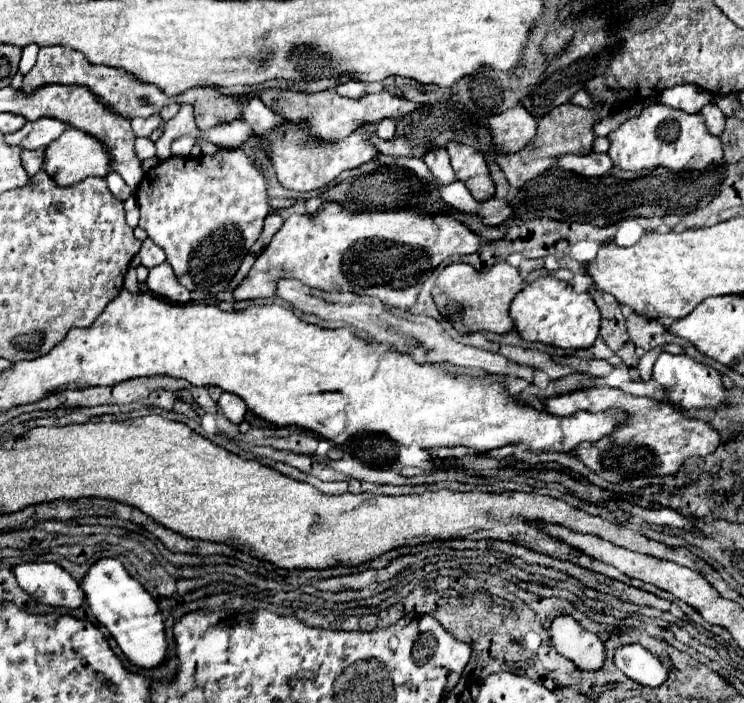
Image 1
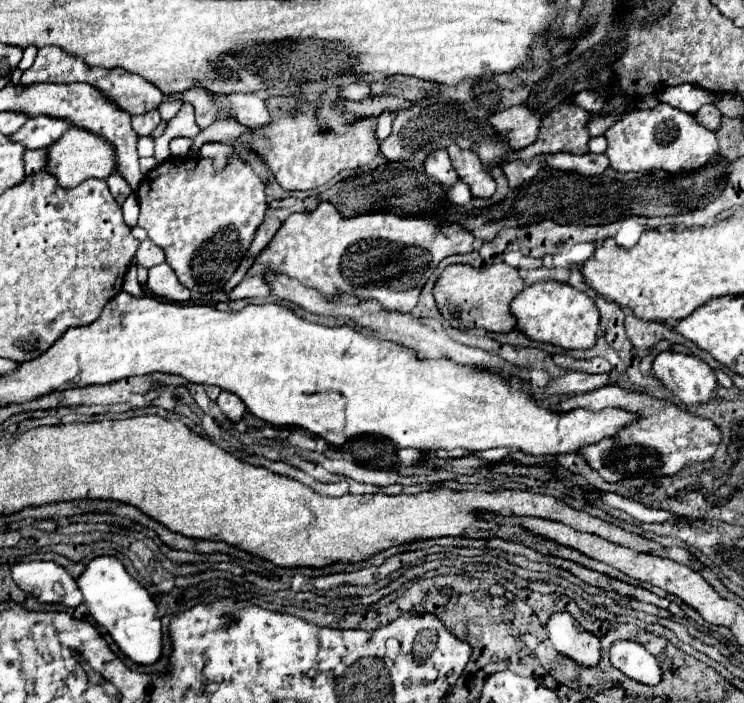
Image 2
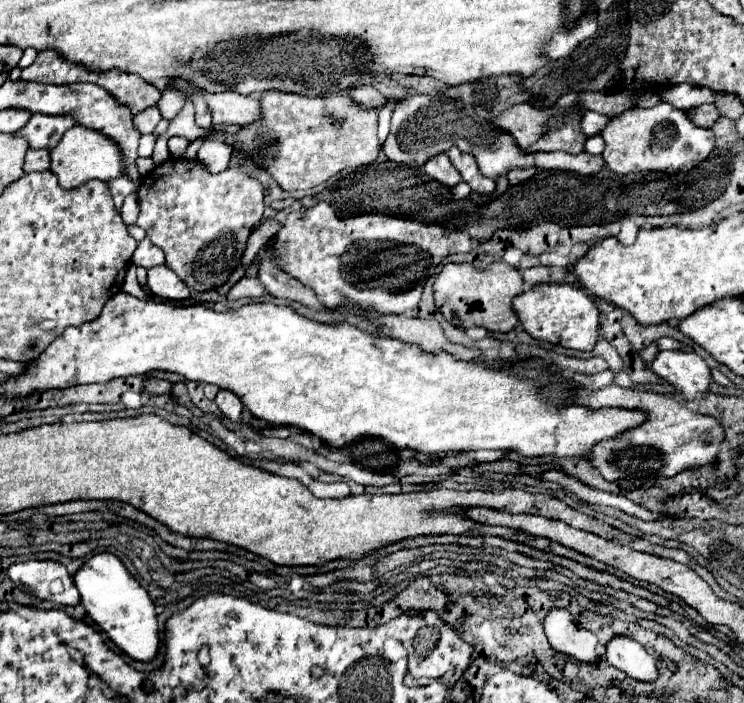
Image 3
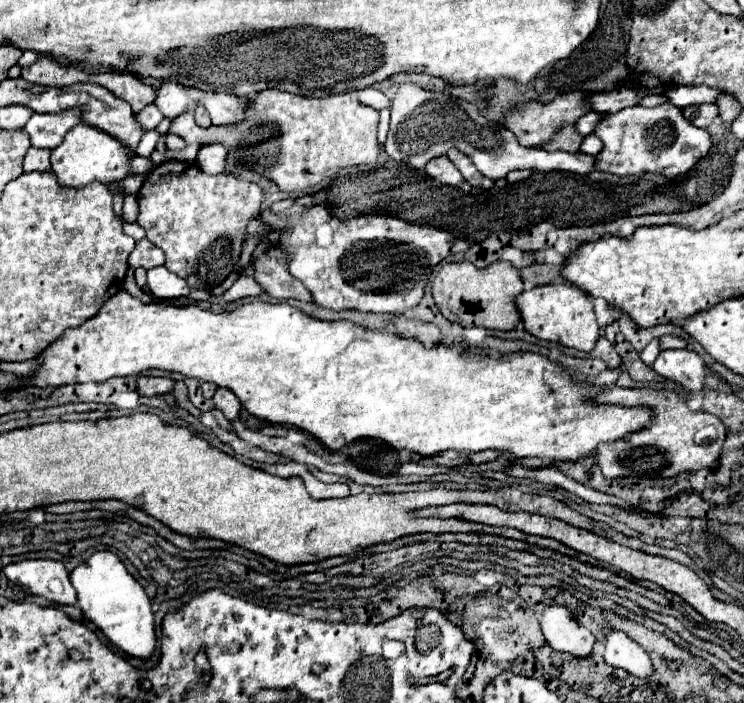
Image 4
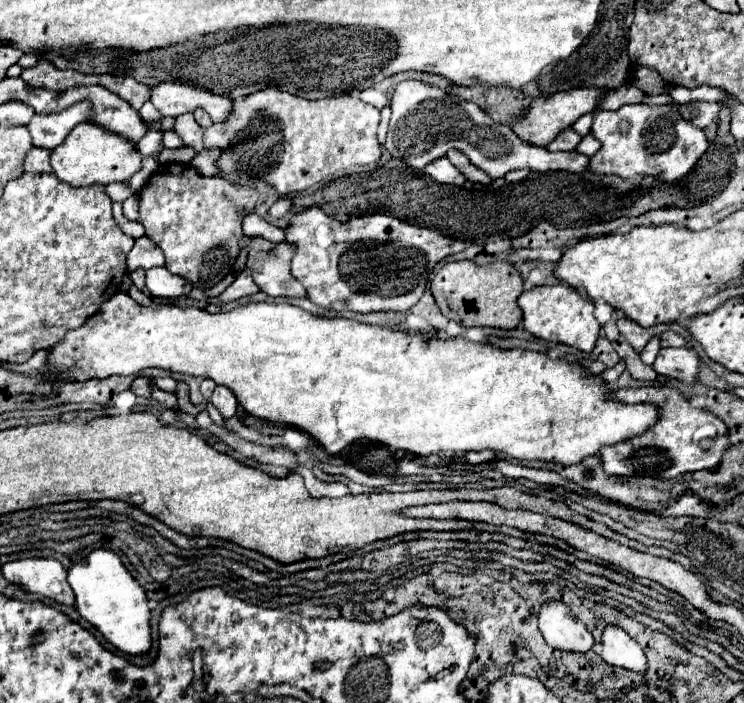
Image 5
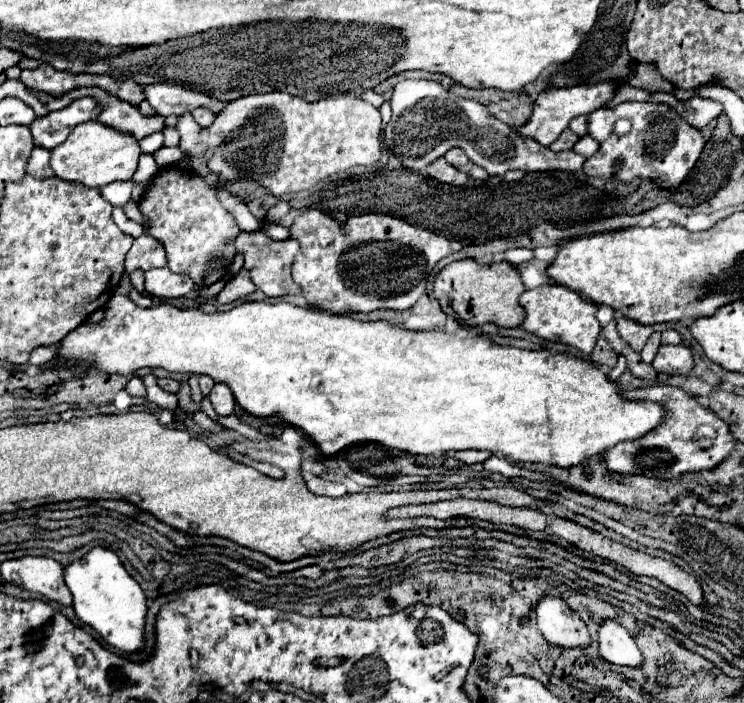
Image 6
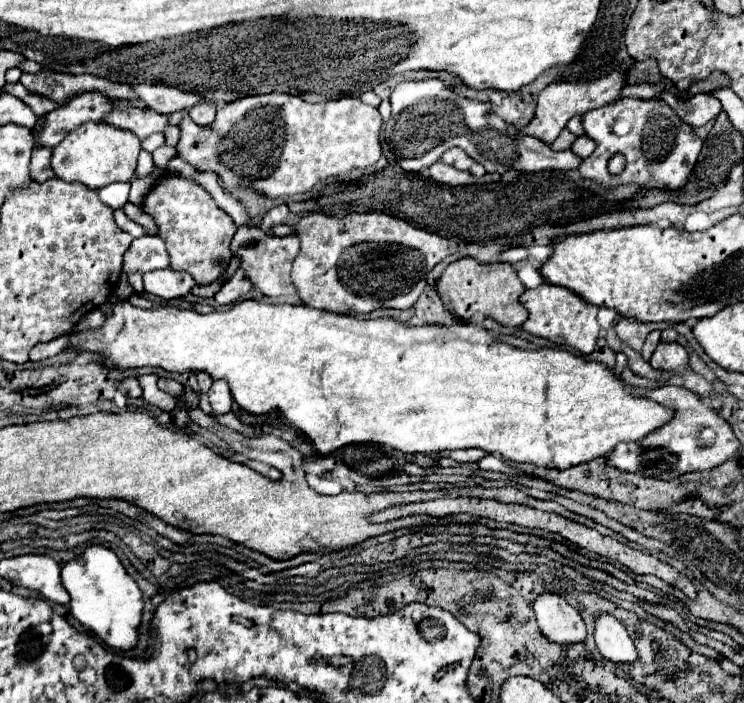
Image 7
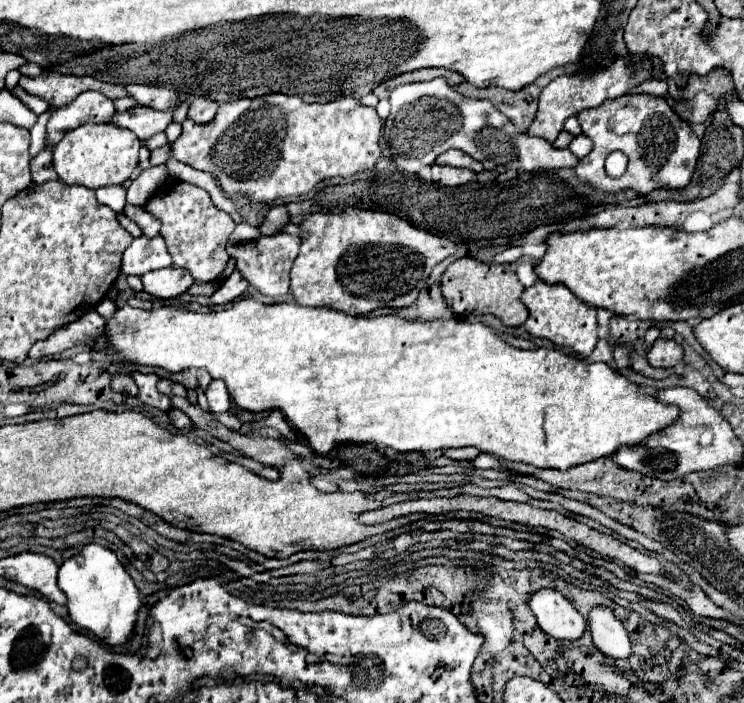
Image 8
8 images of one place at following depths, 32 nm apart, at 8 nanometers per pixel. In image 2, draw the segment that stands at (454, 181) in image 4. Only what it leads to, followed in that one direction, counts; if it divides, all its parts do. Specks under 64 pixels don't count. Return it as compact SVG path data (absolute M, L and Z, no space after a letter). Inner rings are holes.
M438 150L438 152L428 154L426 160L424 160L424 164L426 164L426 174L432 176L438 184L452 186L454 182L458 182L456 170L452 168L446 150Z

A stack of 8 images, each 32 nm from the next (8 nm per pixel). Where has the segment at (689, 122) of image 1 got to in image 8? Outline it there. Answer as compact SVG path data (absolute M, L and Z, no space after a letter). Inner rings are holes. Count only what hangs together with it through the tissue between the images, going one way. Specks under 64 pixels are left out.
M624 94L616 100L604 102L600 108L584 110L578 114L582 132L594 142L594 150L580 160L574 168L580 180L594 184L604 192L618 192L622 188L634 188L636 192L648 194L654 188L684 188L690 182L700 154L700 138L692 132L690 124L684 122L664 98L646 96L646 94ZM620 108L634 108L636 122L632 130L624 136L614 134L612 118ZM610 152L624 152L628 156L628 168L620 178L610 178L604 170L604 160Z

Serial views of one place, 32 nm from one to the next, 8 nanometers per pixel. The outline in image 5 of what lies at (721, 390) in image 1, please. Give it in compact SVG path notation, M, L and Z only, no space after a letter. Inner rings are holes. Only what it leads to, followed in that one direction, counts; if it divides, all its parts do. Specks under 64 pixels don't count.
M662 348L654 362L654 370L686 384L698 384L700 358L690 348Z

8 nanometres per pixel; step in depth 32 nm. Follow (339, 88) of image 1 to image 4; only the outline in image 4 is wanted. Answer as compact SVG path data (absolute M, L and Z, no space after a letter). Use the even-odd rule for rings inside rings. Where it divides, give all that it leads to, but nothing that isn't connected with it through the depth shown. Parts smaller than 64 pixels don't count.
M372 86L358 90L356 96L358 96L358 100L360 100L362 104L368 104L368 106L372 106L372 108L376 108L376 110L390 108L390 100L388 100L380 90L376 90L376 88L372 88Z

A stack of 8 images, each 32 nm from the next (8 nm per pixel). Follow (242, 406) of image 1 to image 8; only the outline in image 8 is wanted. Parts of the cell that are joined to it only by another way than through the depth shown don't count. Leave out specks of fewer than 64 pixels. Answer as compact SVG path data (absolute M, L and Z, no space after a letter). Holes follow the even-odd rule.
M222 380L210 382L210 386L206 390L206 398L210 404L210 412L214 412L214 414L230 410L230 394L228 394L228 388Z

